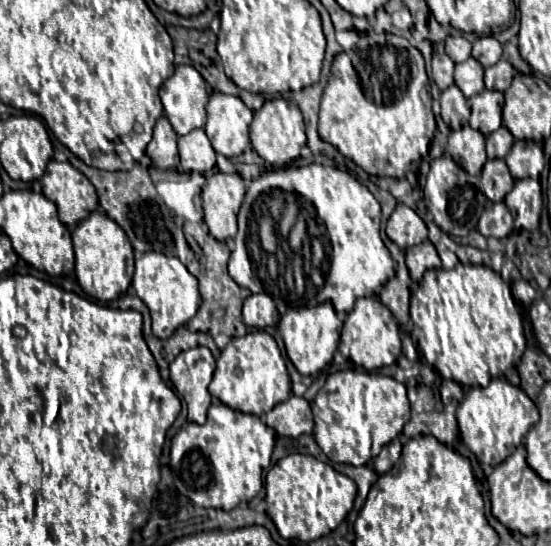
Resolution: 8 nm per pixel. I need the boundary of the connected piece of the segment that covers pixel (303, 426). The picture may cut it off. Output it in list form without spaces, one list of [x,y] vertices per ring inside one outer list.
[[[294,394],[286,402],[266,412],[264,422],[274,428],[280,436],[290,438],[298,438],[300,434],[310,434],[314,430],[314,414],[310,402]]]

